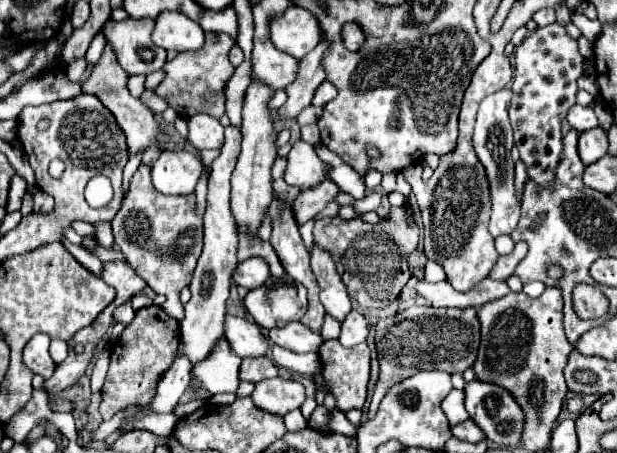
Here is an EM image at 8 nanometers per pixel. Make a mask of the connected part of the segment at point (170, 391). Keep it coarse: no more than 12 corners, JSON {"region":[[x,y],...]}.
{"region":[[189,358],[173,360],[147,408],[169,412],[189,388]]}

